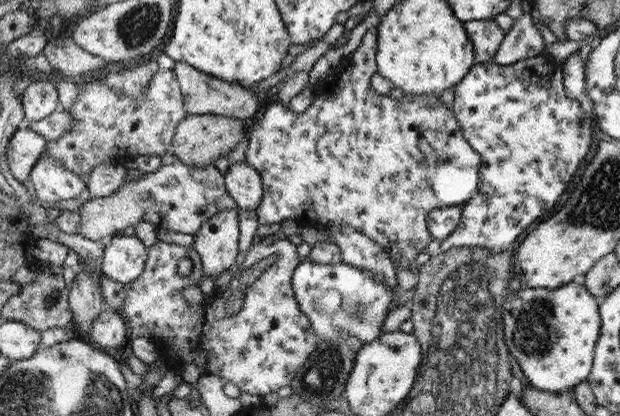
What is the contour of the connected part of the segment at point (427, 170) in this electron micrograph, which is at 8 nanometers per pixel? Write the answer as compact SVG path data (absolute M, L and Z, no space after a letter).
M371 27L363 34L362 42L358 48L349 56L345 56L339 64L327 72L327 76L321 78L315 86L314 101L302 113L290 114L288 106L281 102L272 102L262 112L262 118L255 128L248 135L246 148L246 162L252 165L257 173L263 178L264 197L256 209L258 222L263 230L269 226L278 224L286 219L294 219L303 213L311 214L320 226L327 229L345 224L354 227L358 232L363 233L369 239L379 244L387 252L393 261L398 261L401 266L408 269L409 265L416 261L416 257L431 245L433 237L428 229L428 216L434 209L461 206L469 201L479 189L481 157L469 143L465 141L461 131L459 120L452 108L449 108L439 96L421 97L407 94L403 98L390 97L385 93L377 92L377 85L373 85L373 77L377 77L379 62L377 61L377 48L379 48L379 33L376 27Z

